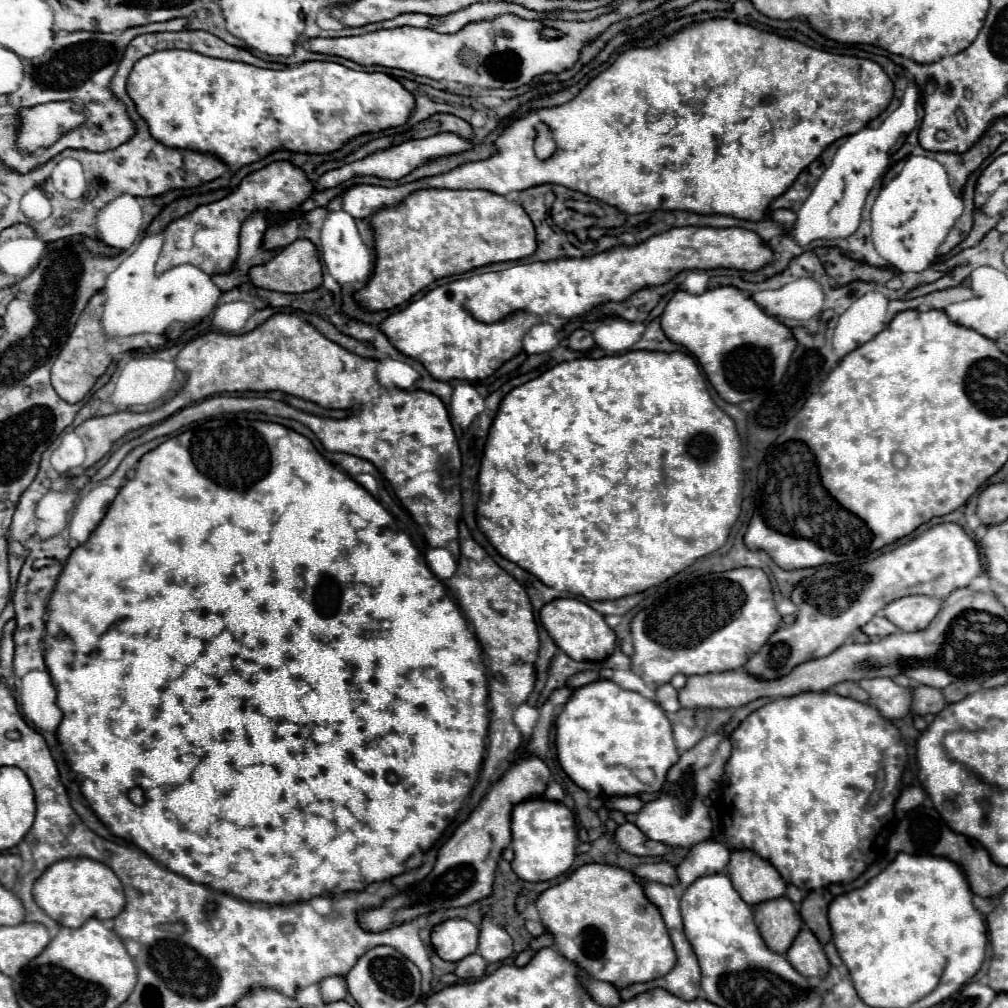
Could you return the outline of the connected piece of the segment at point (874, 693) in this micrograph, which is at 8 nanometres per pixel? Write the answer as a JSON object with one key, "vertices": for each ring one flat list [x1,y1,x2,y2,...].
{"vertices":[[884,677,864,679,862,687,868,691,872,705,886,719,900,719,910,711,914,699,914,687,900,687,892,679]]}

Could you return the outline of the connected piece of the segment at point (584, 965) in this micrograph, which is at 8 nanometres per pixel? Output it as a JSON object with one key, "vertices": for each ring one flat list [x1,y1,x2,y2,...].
{"vertices":[[596,863,584,865,576,869,564,883,540,893,534,905,540,913,544,929,552,933,556,949,594,979,608,981,616,987,628,987,632,983,664,977,676,965,676,953,658,909,646,899,642,883,636,881,636,877,626,869]]}

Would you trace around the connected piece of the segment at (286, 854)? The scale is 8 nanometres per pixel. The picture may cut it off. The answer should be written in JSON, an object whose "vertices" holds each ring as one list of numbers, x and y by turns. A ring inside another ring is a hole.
{"vertices":[[210,419,210,425,188,429,176,437,166,439,156,449,148,451,134,471,134,477,128,479,128,483,118,491,116,499,112,501,110,509,106,511,104,519,98,523,98,527,92,531,90,539,82,545,78,545,66,565,64,571,58,577,56,589,48,601,48,619,46,619,46,639,44,639,46,651,46,669,52,677,52,685,56,689,56,705,62,711,62,721,58,725,58,741,66,753,66,759,72,767,72,771,78,777,80,791,88,799,94,813,100,817,100,821,118,837,124,837,132,841,136,847,140,847,146,855,150,855,154,861,162,863,164,867,172,869,174,873,180,873,182,877,188,877,190,881,204,883,212,889,232,893,244,901,250,903,268,903,268,905,282,905,282,903,296,903,296,901,308,901,312,897,332,897,336,893,346,891,362,891,366,885,374,881,384,881,388,877,400,875,410,867,412,859,418,859,414,867,420,865,422,853,426,853,432,843,442,835,442,831,450,825,450,821,456,817,458,809,462,807,464,799,472,791,478,771,484,759,484,739,486,739,489,726,488,716,488,681,486,681,486,665,482,659,480,643,476,641,476,635,470,631,466,619,462,617,458,605,450,599,446,593,446,587,440,579,434,577,434,573,428,569,424,557,414,546,410,537,396,527,392,515,376,501,362,485,358,485,350,475,342,473,338,467,334,467,330,461,326,461,312,441,294,429,288,429,280,423,270,421,242,421,238,425,236,421,226,419],[132,787,142,787,146,803,142,807,134,805,128,799,128,791]]}

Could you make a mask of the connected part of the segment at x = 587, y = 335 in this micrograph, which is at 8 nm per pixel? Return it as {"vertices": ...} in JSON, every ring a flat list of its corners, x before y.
{"vertices":[[576,329,570,333,568,337,568,347,574,351,590,351,594,347,594,339,592,333,586,329]]}

